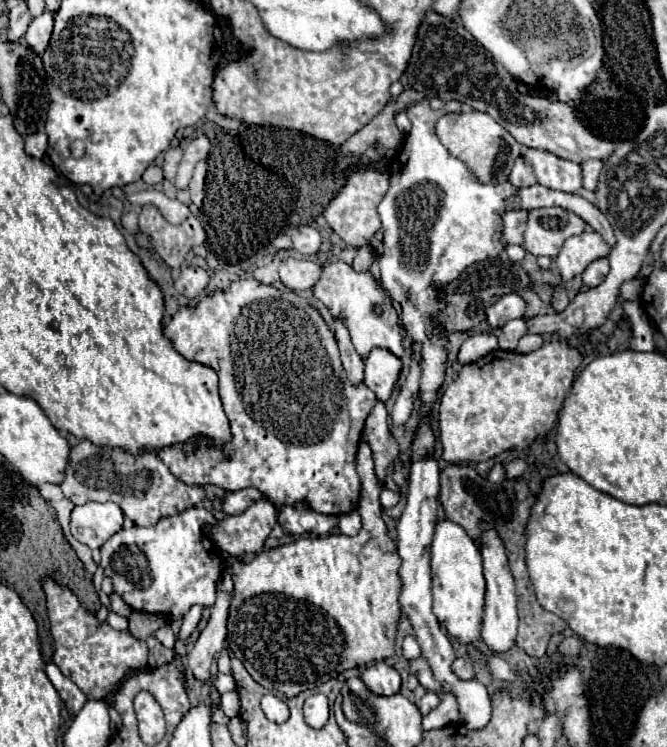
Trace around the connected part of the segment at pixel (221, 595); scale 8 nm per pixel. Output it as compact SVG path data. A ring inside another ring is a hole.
M216 592L216 602L210 612L210 620L206 628L202 630L198 642L194 644L192 652L188 654L188 666L192 674L198 680L206 680L210 676L210 662L214 660L214 654L226 650L226 620L228 620L228 608L230 608L232 594L230 592Z

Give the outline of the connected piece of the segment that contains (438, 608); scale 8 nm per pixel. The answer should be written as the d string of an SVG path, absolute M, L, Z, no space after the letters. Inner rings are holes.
M442 520L436 524L432 540L432 596L434 616L460 644L470 646L480 640L482 616L484 616L484 592L486 582L482 574L482 556L474 540L462 530L462 526Z

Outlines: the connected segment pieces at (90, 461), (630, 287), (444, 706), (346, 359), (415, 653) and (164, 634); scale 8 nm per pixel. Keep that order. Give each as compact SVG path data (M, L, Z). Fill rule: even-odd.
M82 440L78 446L72 448L70 452L70 462L66 468L66 480L60 484L62 492L66 498L70 498L74 504L86 504L86 502L116 502L124 516L128 516L134 524L138 526L154 526L160 518L166 516L176 516L182 510L200 504L206 498L206 488L198 484L184 484L178 480L176 486L176 476L170 472L170 468L158 458L156 452L152 450L140 450L138 454L130 454L122 448L110 448L110 446L96 446L90 440Z
M634 278L634 280L630 280L630 282L624 282L622 288L620 288L620 296L622 296L624 300L634 300L634 302L638 302L638 300L640 300L640 294L642 294L642 280L638 280L638 278Z
M444 694L440 704L424 716L422 720L422 726L424 730L434 730L434 728L442 728L450 722L458 722L460 716L458 716L458 708L456 708L456 696L454 694Z
M334 320L336 322L336 342L338 342L338 348L340 348L340 358L342 358L342 366L348 374L348 380L358 386L364 382L364 362L362 358L356 354L352 342L350 342L350 334L348 330L342 326L342 322Z
M406 636L406 638L404 638L402 654L404 654L406 660L412 660L412 658L418 658L418 656L420 656L420 646L418 646L418 642L416 642L414 636Z
M166 624L166 626L162 626L160 630L156 630L156 634L154 634L166 648L174 648L174 642L176 642L176 636L174 636L174 632L172 632L172 628Z

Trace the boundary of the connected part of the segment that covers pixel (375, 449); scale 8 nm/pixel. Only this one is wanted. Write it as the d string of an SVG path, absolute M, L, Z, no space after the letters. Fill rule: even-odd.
M378 402L374 406L374 410L370 412L370 416L366 418L366 436L368 436L368 444L372 448L376 476L380 480L380 484L384 484L388 468L394 462L394 458L398 456L400 448L392 434L392 428L388 422L388 412L382 402Z

